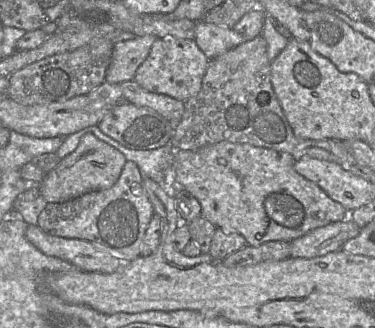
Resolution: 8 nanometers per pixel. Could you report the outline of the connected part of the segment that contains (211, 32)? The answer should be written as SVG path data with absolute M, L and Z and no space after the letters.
M196 21L195 42L210 60L246 42L233 28Z

